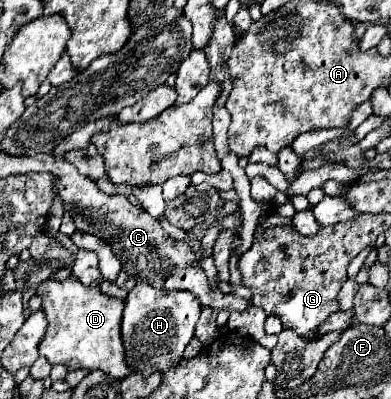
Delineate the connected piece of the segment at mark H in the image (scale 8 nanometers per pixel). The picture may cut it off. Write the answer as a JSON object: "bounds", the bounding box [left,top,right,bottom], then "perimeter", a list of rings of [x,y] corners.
{"bounds":[122,283,202,379],"perimeter":[[[138,283],[134,289],[130,289],[122,315],[122,343],[130,371],[136,371],[148,379],[156,371],[166,373],[166,369],[180,365],[184,359],[182,353],[194,337],[200,311],[202,305],[198,297],[186,291],[164,291],[146,283]]]}

